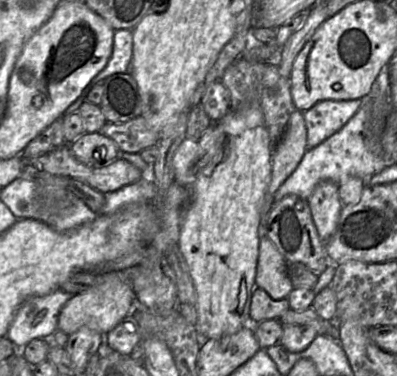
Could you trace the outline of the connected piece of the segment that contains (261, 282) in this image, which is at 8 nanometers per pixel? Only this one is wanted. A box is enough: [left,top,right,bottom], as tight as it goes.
[255,236,294,300]

